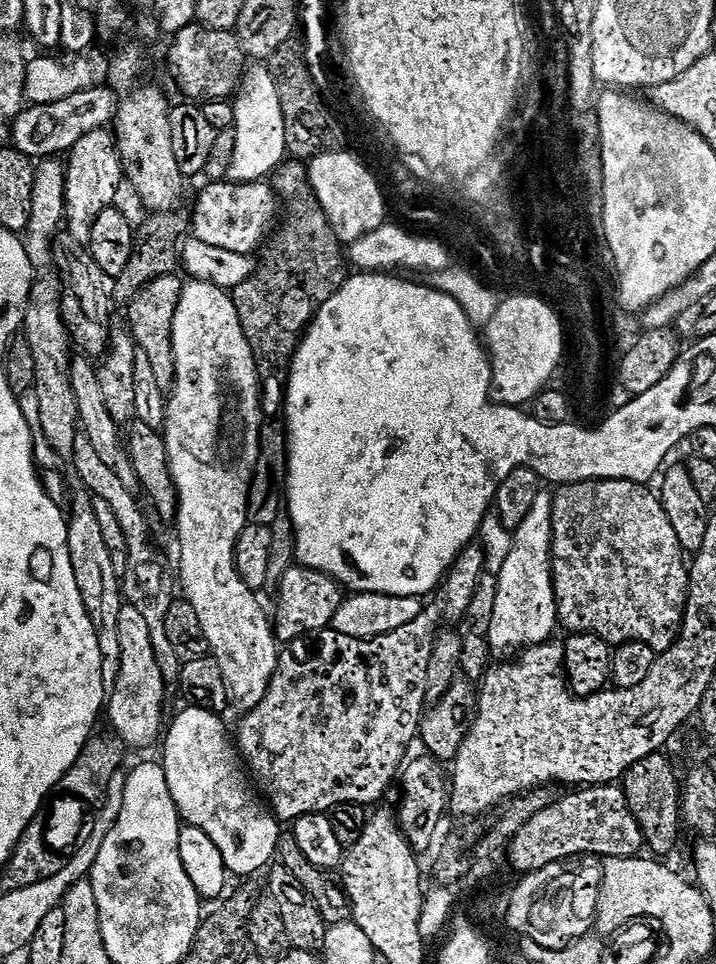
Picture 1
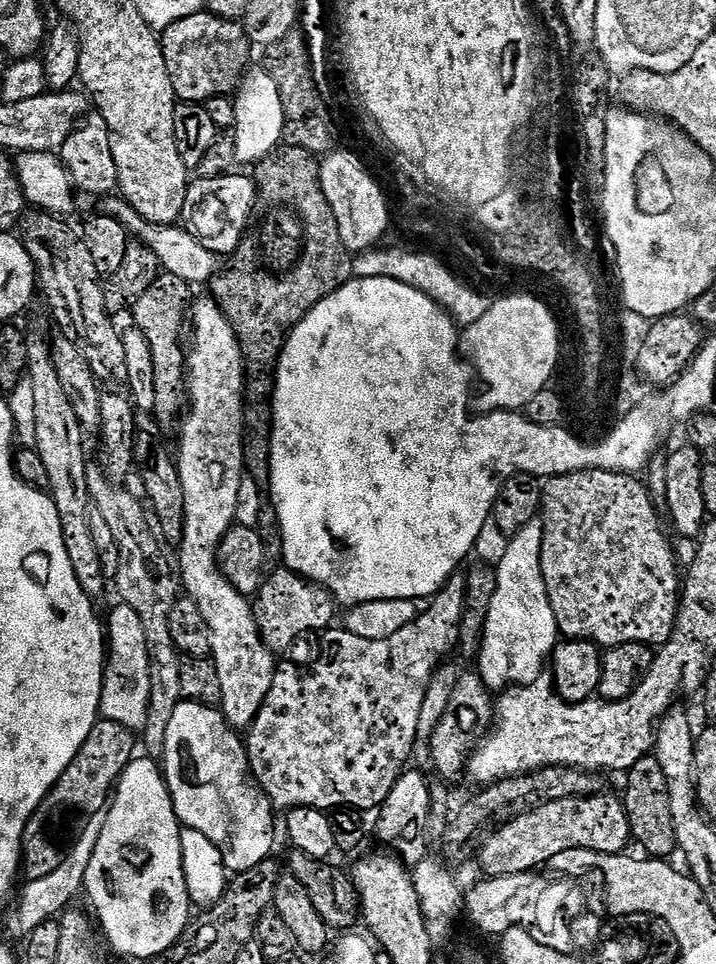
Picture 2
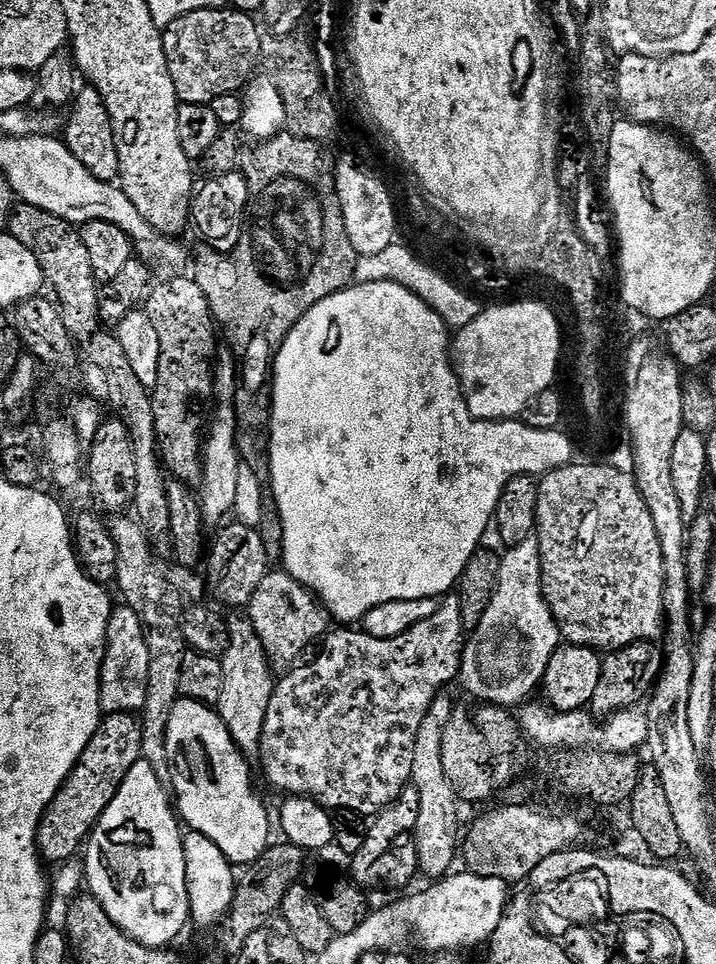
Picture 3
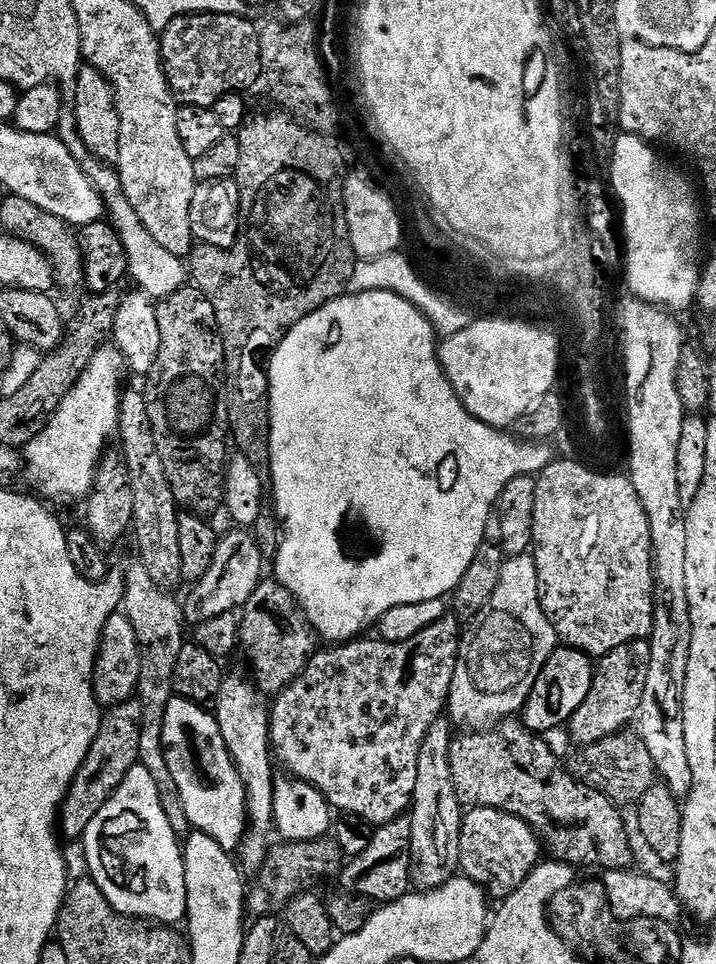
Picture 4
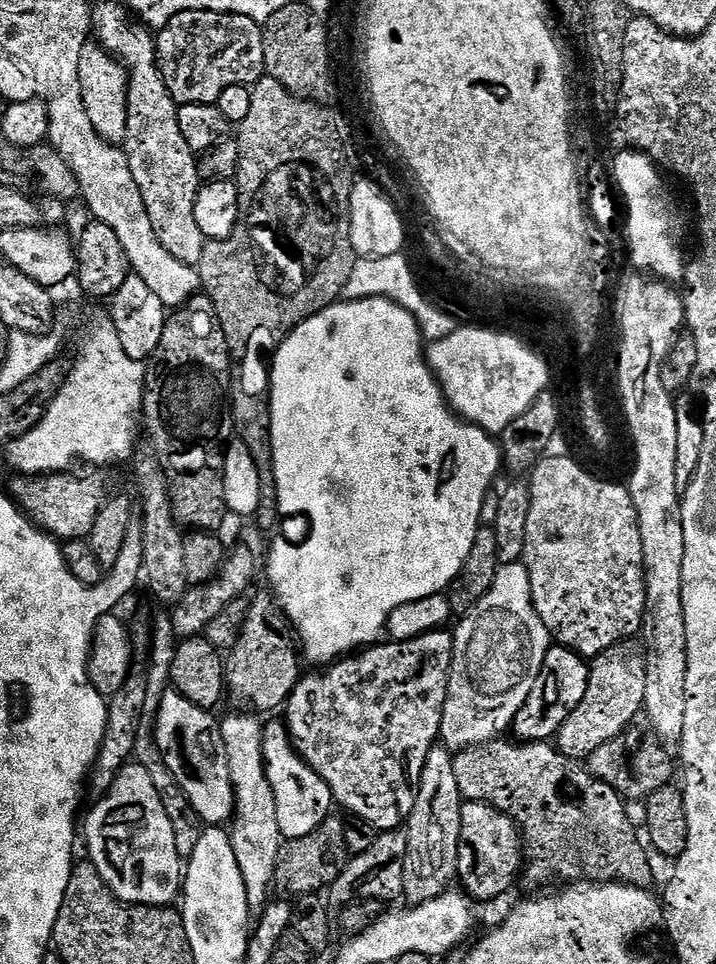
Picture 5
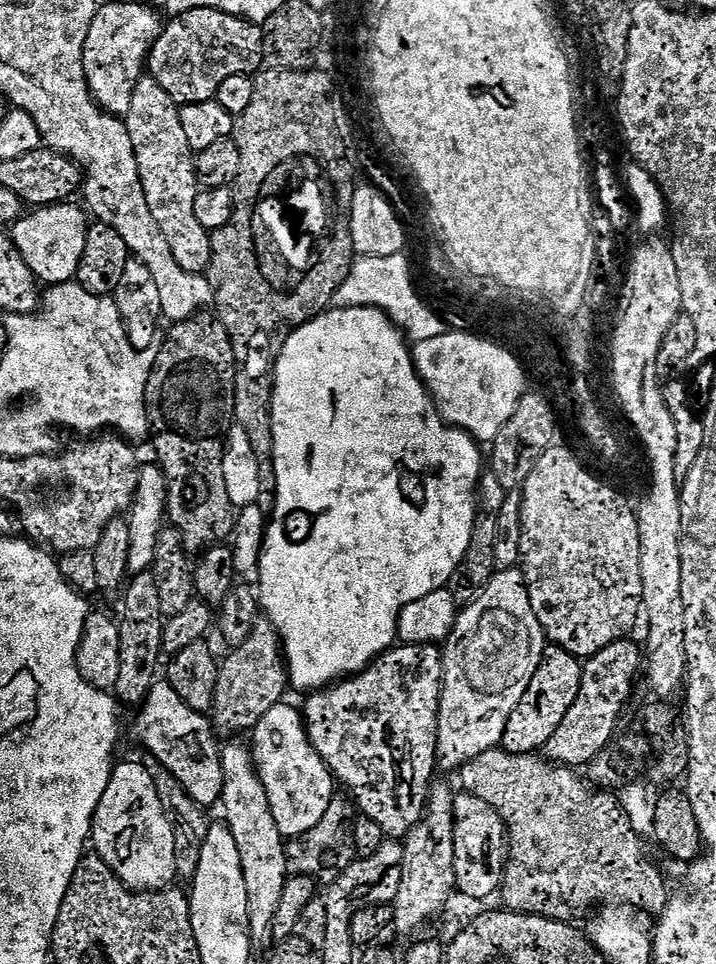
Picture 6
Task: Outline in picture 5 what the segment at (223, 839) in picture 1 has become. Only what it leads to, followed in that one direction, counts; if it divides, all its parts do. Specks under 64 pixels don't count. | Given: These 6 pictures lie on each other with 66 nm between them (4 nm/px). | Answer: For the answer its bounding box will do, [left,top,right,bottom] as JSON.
[155,690,234,826]

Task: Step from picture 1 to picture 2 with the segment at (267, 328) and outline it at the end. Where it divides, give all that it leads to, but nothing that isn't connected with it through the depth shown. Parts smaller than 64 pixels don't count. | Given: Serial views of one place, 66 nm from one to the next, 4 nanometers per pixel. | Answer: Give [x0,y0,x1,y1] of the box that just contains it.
[210,146,354,381]

